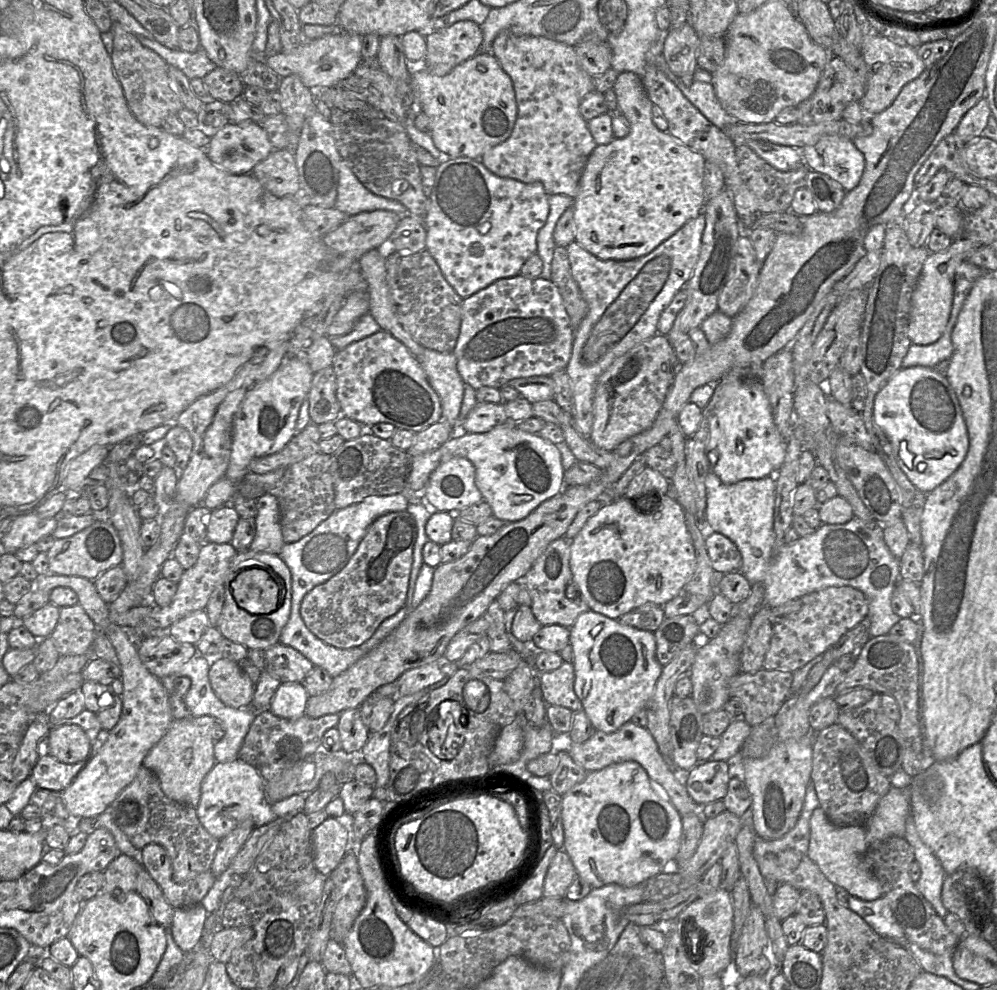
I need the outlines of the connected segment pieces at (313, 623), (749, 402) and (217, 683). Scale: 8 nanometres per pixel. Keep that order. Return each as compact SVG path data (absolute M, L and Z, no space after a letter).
M406 510L378 517L347 565L303 598L300 614L308 630L339 649L353 648L370 639L381 623L406 603L416 538L416 521Z
M725 375L715 384L715 391L707 405L714 405L710 416L710 434L706 445L706 455L710 471L727 485L744 479L760 479L775 475L781 468L787 450L784 440L773 419L770 402L761 381L758 380L728 380Z
M225 658L211 662L208 677L218 699L235 709L250 707L255 684L246 672L237 662Z

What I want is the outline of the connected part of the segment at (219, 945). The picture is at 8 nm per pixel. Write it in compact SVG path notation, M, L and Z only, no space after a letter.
M250 926L220 928L213 936L209 950L215 960L226 964L232 952L252 939L254 934Z

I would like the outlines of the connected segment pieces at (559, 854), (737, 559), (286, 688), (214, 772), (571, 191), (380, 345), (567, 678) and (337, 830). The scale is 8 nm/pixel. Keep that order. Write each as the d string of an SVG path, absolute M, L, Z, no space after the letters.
M558 849L546 873L544 897L564 897L576 877L576 869L564 849Z
M706 530L705 545L716 574L740 571L742 556L735 543L729 538L721 533Z
M300 682L281 684L274 694L269 710L284 719L298 719L305 715L309 694Z
M235 759L224 763L216 762L205 776L196 812L199 821L209 834L221 840L246 819L251 819L255 827L276 819L271 805L265 793L265 782L256 768Z
M503 30L494 39L490 52L512 80L517 119L510 137L486 150L480 158L481 163L500 177L524 183L541 182L548 195L562 194L575 198L587 160L597 146L587 121L579 112L582 99L594 90L593 77L578 64L573 46L542 36L516 35Z
M380 330L337 351L332 366L336 376L336 395L341 406L341 415L361 426L389 423L396 429L416 434L442 419L440 398L429 384L418 359L389 332Z
M563 662L556 670L540 674L540 689L547 705L561 706L573 713L583 705L574 691L575 673L572 663Z
M327 817L312 830L312 858L318 872L328 876L352 850L352 837L345 821Z

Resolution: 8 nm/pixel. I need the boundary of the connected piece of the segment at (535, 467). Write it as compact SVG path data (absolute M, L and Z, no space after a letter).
M516 422L498 425L486 433L455 432L440 448L411 458L407 486L423 493L432 472L443 462L463 457L475 467L475 483L493 512L493 516L507 522L524 519L541 503L558 495L565 486L561 454L555 444L538 433L517 429Z

